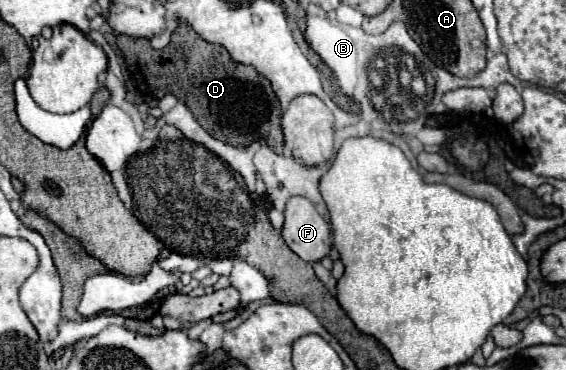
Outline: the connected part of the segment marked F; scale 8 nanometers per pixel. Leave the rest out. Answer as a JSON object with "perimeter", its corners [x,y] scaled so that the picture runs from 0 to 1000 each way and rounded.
{"perimeter":[[[519,530],[505,546],[498,643],[537,708],[562,708],[583,681],[583,611],[544,535]]]}

